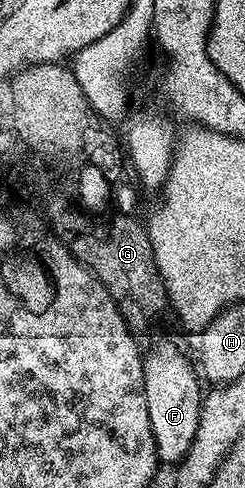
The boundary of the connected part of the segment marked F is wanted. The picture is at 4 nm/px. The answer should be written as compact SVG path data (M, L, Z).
M173 341L155 342L153 348L144 354L143 371L147 415L151 419L151 431L155 435L157 459L158 462L165 464L166 461L173 467L184 461L195 439L195 431L199 431L203 398L203 388L197 382L199 373L194 362L189 362Z

